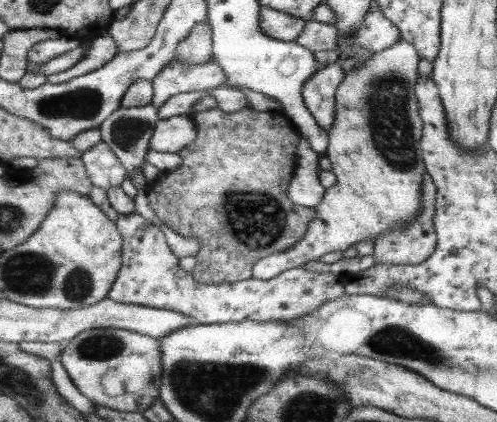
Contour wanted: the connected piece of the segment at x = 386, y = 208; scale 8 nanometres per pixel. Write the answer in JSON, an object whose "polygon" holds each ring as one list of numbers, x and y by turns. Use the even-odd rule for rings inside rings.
{"polygon":[[400,40,396,45,391,45,388,49,381,52,374,52,369,60,364,62,355,70,350,70,344,81,338,87,336,92,337,108,336,108,336,121,333,128,329,131,329,148,327,149,326,156,331,161,331,170,337,175,336,185,328,189,324,193,324,200,322,204,318,205,318,220,315,220,310,224,306,236,301,239,294,247,286,250,286,252,272,254,272,256,264,257,262,260,256,262,254,266,253,277,256,279,262,279,264,281,273,280,275,277,281,275,282,272,289,272,290,269,303,267,309,262,320,260,322,257,328,255,328,253,334,251,345,252,350,249,352,245,361,241,371,242,376,241,382,237,384,233,388,231,394,231,394,229,406,229,410,223,418,221,420,213,422,213,422,199,424,199,424,187,423,181,427,174,427,167,425,166,425,160,421,150,421,139,423,138,423,119,421,118,421,110,419,105,419,99,417,96,417,81,420,76,421,54,417,52,416,46,406,40]]}

